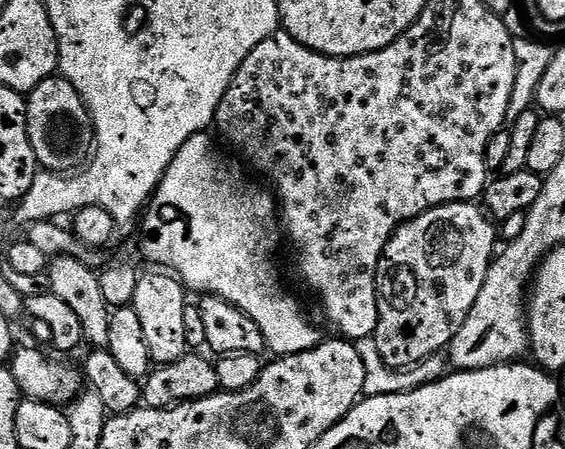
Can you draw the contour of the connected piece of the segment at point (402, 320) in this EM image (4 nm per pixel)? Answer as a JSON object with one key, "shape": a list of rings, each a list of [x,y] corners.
{"shape":[[[476,201],[435,207],[396,228],[376,270],[378,325],[374,344],[386,366],[412,367],[447,348],[458,329],[462,329],[466,317],[470,317],[470,309],[474,309],[478,293],[482,293],[486,273],[494,258],[492,246],[495,243],[498,243],[497,224]]]}

